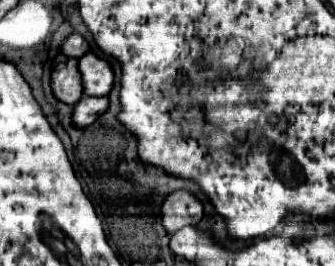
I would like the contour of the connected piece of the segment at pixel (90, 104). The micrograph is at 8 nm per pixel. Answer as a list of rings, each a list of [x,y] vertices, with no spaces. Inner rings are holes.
[[[85,95],[77,105],[73,113],[73,121],[77,127],[87,127],[91,125],[101,113],[109,109],[109,97],[89,97]]]

